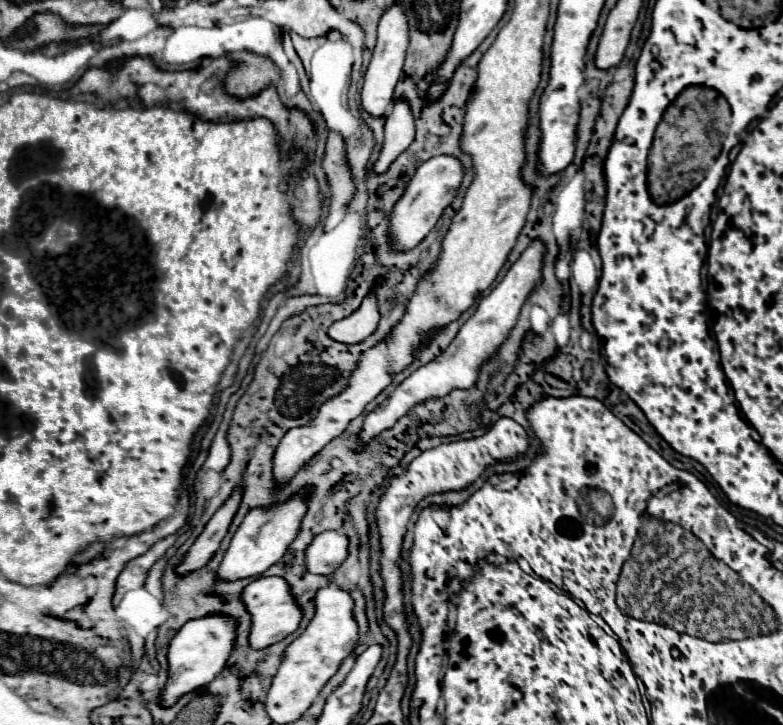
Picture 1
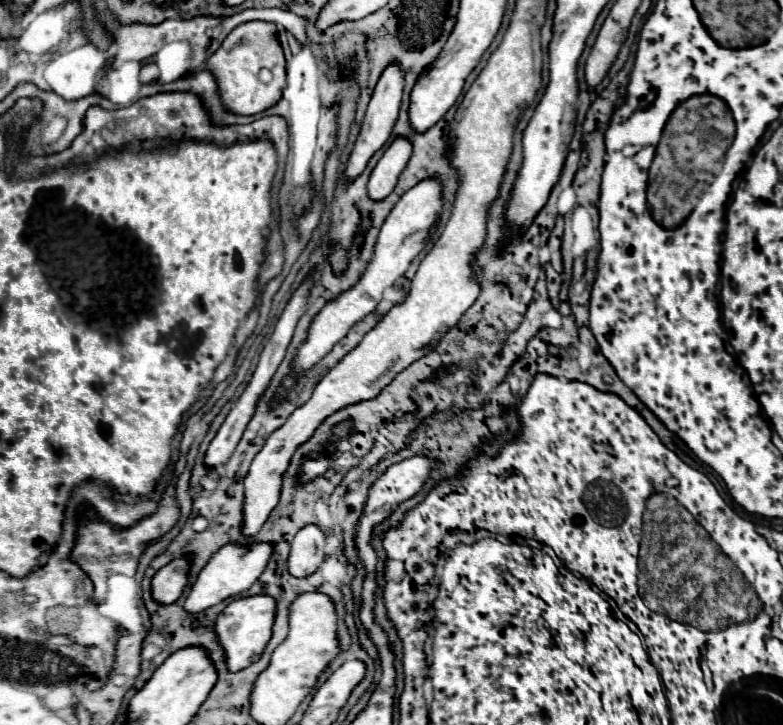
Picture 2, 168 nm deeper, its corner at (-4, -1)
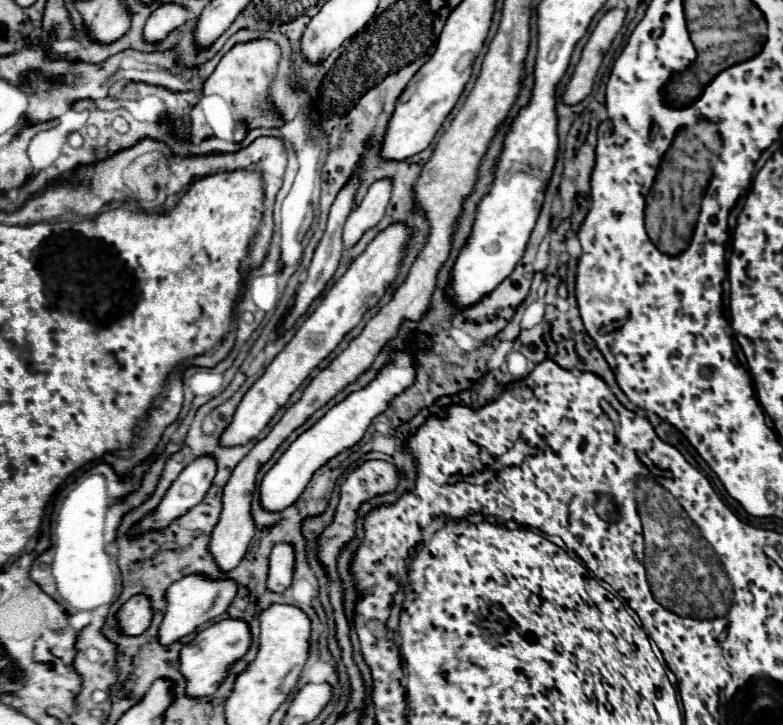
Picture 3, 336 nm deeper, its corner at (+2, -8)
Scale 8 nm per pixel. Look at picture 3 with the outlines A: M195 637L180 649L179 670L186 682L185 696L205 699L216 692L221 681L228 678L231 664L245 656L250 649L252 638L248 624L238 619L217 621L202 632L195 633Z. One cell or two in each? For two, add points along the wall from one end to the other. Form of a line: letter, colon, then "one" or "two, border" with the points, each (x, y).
A: one

